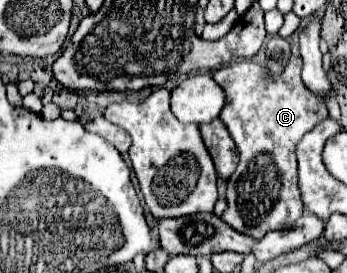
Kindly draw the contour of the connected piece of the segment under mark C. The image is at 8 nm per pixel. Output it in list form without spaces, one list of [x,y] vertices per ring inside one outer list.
[[[291,57],[277,81],[263,81],[261,75],[263,67],[251,61],[233,63],[213,73],[227,95],[219,117],[239,149],[239,165],[227,183],[229,207],[221,219],[255,241],[267,231],[291,227],[305,213],[297,185],[295,151],[301,135],[327,117],[325,103],[317,103],[301,83],[301,57]]]

